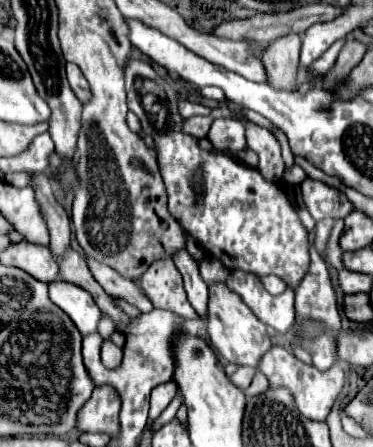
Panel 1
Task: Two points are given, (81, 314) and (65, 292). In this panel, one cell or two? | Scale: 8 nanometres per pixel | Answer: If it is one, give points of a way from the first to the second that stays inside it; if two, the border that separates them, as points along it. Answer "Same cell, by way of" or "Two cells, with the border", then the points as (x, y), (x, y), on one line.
Same cell, by way of (70, 304)

